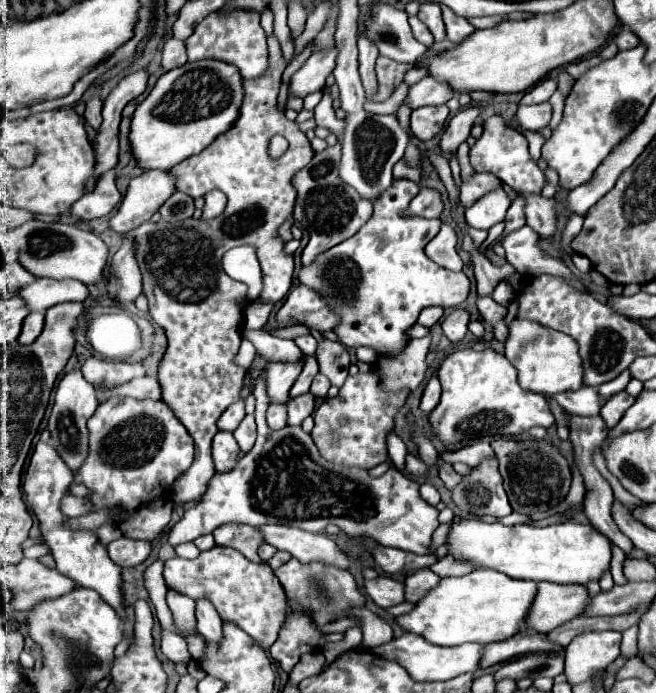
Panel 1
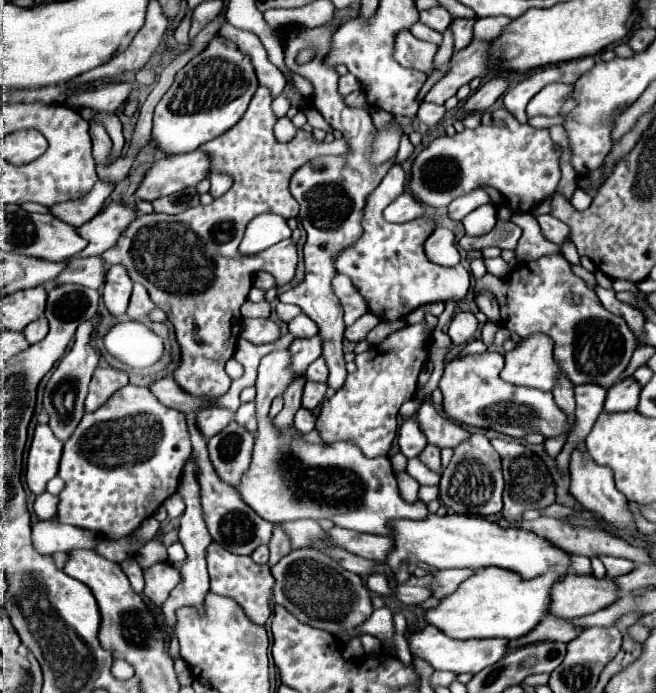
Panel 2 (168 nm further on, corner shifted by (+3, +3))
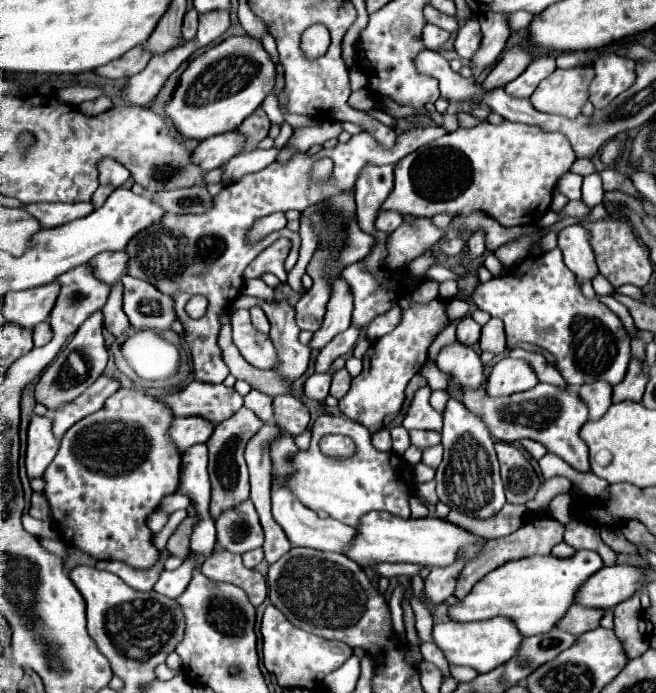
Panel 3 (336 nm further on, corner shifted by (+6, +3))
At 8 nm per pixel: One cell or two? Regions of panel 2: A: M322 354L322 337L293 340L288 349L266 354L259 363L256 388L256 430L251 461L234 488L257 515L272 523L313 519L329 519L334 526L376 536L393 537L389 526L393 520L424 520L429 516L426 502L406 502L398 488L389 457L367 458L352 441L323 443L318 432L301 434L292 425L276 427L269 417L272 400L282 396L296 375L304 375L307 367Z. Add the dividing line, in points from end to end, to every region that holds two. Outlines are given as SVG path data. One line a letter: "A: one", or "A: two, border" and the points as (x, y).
A: two, border (288, 349), (288, 368), (295, 375)

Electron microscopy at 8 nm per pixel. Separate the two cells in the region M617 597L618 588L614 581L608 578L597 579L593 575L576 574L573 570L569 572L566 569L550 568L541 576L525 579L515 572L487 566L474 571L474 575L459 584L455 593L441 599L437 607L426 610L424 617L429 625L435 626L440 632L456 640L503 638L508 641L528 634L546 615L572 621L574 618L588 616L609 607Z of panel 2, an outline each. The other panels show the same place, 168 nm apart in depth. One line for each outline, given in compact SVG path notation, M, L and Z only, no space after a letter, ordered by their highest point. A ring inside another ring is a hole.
M496 566L477 569L459 584L455 593L441 599L437 607L426 610L424 617L429 625L456 640L521 638L548 615L551 587L568 573L566 569L550 568L541 576L525 579Z
M572 570L551 587L548 615L572 621L609 607L617 597L618 588L612 579L582 576Z

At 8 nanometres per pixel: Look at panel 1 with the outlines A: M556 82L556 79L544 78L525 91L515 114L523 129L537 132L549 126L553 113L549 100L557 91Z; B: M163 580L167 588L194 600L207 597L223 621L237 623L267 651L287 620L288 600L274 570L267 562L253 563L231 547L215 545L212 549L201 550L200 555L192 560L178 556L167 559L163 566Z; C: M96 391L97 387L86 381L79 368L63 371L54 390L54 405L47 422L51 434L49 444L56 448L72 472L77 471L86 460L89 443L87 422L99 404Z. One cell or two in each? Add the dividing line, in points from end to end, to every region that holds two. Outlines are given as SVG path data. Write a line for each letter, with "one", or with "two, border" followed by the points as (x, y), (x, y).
A: two, border (548, 101), (534, 104), (520, 104)
B: one
C: one

